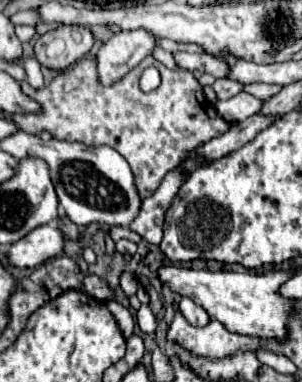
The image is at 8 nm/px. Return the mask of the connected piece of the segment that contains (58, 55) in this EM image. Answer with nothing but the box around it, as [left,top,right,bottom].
[35,25,93,71]

